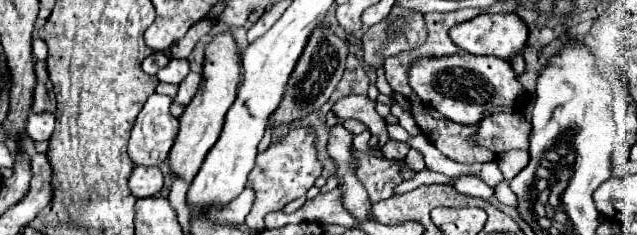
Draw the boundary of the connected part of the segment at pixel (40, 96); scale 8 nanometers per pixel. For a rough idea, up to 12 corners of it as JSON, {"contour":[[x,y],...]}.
{"contour":[[35,62],[31,112],[55,112],[47,64]]}

